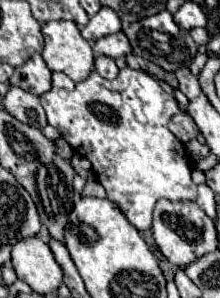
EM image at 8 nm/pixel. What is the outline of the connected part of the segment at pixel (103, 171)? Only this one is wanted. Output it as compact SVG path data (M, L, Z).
M124 67L114 81L108 81L92 71L88 79L80 83L68 79L64 73L52 73L52 89L40 97L40 103L48 115L48 123L72 145L78 155L92 163L92 171L106 189L108 199L136 229L150 229L152 209L158 199L166 197L172 201L194 201L198 197L198 189L190 177L190 163L186 159L184 143L178 141L166 125L170 117L180 111L178 103L148 73Z

